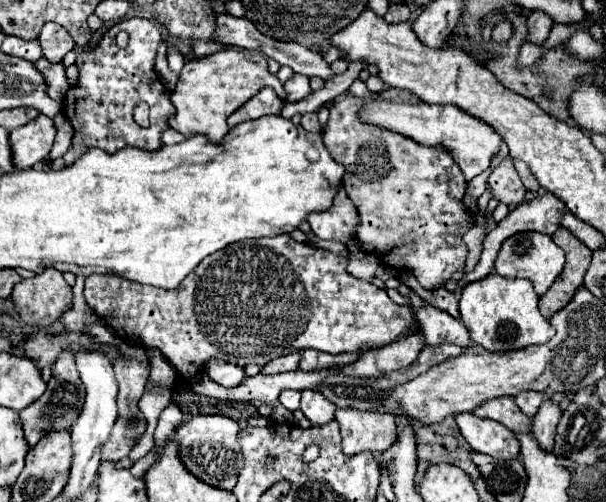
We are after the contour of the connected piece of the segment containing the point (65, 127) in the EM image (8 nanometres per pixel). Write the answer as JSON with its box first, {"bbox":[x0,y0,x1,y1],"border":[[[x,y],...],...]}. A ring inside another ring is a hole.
{"bbox":[49,113,73,159],"border":[[[57,113],[53,121],[55,121],[55,127],[57,127],[57,137],[55,137],[55,143],[53,143],[53,149],[51,149],[49,157],[59,159],[59,157],[63,157],[67,153],[67,149],[71,145],[73,127],[71,127],[71,121],[63,113]]]}

